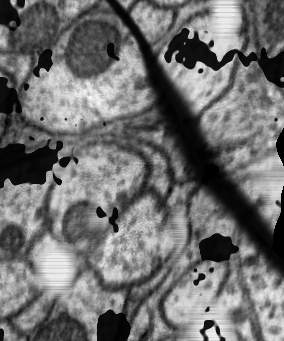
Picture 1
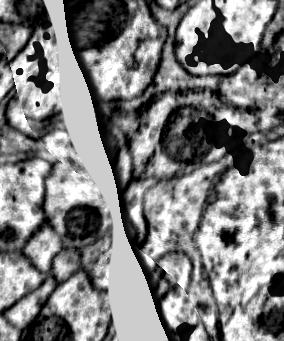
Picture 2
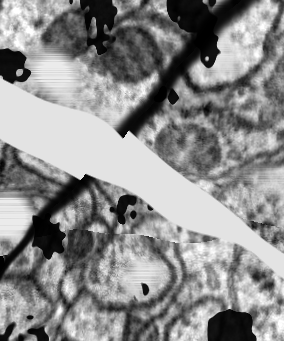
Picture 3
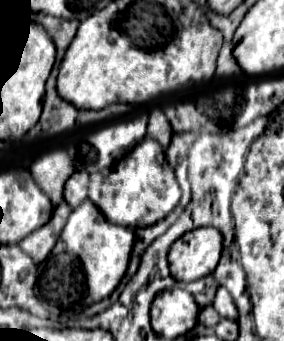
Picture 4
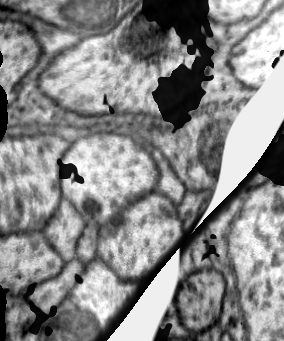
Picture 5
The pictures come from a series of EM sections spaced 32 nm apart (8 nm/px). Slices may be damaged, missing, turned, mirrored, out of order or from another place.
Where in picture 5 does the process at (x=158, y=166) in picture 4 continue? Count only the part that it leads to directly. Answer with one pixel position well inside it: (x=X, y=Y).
(x=148, y=238)

